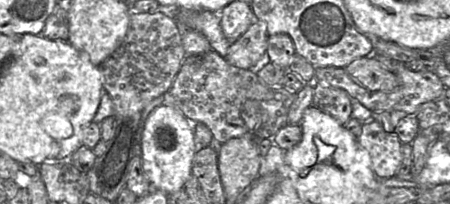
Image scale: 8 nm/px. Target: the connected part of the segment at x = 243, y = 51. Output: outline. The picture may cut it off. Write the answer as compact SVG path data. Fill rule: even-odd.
M255 20L228 48L225 60L241 69L255 69L266 58L268 44L267 24Z

